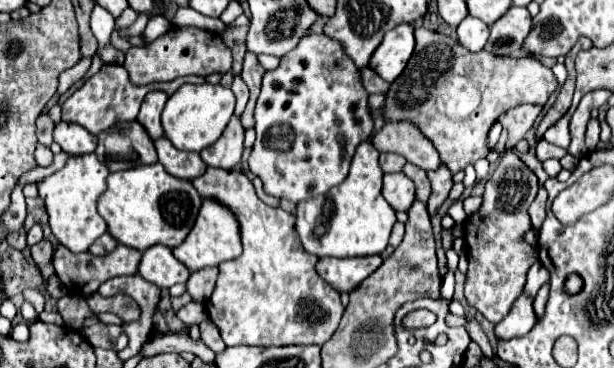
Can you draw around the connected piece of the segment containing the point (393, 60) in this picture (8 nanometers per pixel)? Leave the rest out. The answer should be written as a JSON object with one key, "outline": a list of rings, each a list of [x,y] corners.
{"outline":[[[400,24],[398,28],[386,32],[384,40],[374,50],[368,66],[386,82],[394,82],[406,68],[406,62],[410,60],[412,52],[414,28],[410,24]]]}

